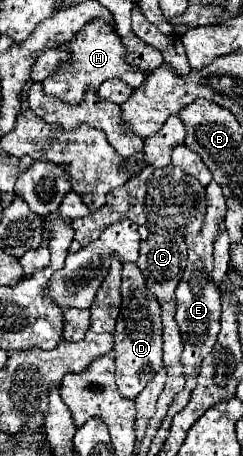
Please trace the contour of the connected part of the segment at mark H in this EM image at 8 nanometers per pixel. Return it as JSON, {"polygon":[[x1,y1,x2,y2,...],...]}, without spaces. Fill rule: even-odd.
{"polygon":[[94,19,94,21,86,23,86,27,82,27,82,31,78,31,70,43,66,43,62,47,68,49,70,59,68,59,68,63,62,63,54,75,50,75,48,79,42,81,44,91,48,95,54,95,66,103,80,103,88,89,96,91,106,79,112,79,112,77,126,81,132,89,142,85,144,73,130,67,124,61,126,47,122,45,120,37,114,33,112,23,104,23,102,19]]}

